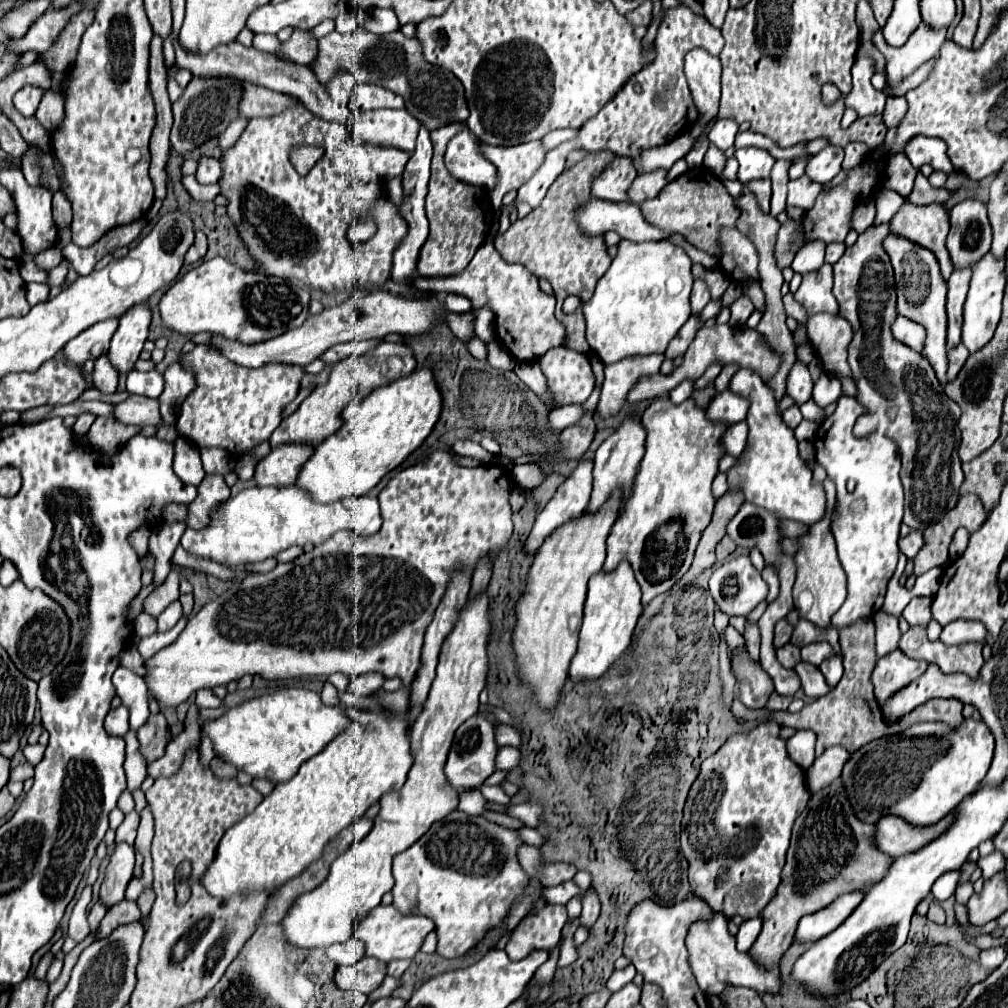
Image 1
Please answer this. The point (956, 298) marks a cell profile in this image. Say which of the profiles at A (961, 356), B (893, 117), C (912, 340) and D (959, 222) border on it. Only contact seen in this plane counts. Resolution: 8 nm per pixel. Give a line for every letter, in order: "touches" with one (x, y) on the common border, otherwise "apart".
A: touches (955, 346)
B: apart
C: apart
D: touches (962, 267)

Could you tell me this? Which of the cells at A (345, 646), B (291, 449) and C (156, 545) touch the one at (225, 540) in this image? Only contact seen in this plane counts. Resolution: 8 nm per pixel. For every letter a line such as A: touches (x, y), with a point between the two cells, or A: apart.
A: touches (350, 532)
B: touches (276, 486)
C: touches (181, 535)

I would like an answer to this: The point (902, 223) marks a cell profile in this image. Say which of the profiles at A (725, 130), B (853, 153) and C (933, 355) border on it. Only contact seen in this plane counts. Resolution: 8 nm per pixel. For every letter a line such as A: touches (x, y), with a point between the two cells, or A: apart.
A: apart
B: apart
C: touches (924, 248)

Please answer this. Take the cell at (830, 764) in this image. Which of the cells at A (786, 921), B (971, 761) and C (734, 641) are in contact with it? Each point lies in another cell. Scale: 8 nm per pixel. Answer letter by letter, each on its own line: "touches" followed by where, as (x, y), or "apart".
A: touches (825, 786)
B: touches (844, 764)
C: apart

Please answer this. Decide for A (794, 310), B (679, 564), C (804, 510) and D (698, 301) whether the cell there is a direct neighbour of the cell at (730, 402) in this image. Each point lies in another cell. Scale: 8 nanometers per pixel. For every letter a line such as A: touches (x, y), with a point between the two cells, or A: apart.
A: apart
B: touches (715, 420)
C: touches (742, 396)
D: apart

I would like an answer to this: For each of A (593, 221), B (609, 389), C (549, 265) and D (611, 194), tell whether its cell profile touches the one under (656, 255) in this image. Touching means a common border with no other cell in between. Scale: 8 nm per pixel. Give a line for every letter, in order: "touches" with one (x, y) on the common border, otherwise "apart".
A: touches (644, 241)
B: touches (634, 356)
C: touches (584, 302)
D: apart

